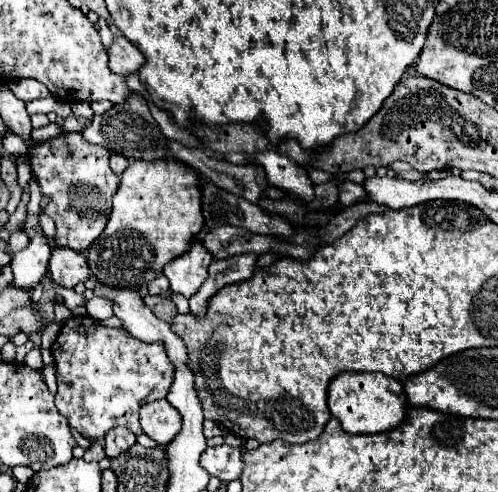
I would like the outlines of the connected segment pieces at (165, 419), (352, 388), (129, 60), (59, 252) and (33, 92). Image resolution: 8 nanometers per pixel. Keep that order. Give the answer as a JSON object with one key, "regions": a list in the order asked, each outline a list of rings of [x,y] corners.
{"regions":[[[[156,400],[140,408],[140,426],[160,448],[168,446],[180,432],[180,414],[168,406],[168,400]]],[[[344,372],[330,382],[328,406],[334,418],[342,422],[342,428],[352,434],[380,434],[394,430],[406,420],[408,398],[402,384],[394,378],[384,378],[384,374],[360,374]]],[[[114,36],[114,42],[108,50],[108,68],[120,76],[138,72],[144,64],[144,56],[136,46],[132,46],[124,36]]],[[[54,246],[50,258],[50,274],[60,286],[68,286],[68,288],[76,286],[78,282],[86,282],[90,270],[84,252]]],[[[14,80],[14,82],[8,84],[8,88],[24,102],[50,96],[50,90],[42,82],[38,82],[38,80]]]]}

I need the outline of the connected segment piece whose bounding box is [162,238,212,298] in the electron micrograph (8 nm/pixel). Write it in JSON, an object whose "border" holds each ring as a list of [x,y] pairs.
{"border":[[[200,238],[192,240],[188,252],[176,256],[168,266],[164,266],[164,276],[170,280],[170,290],[184,294],[190,298],[202,286],[208,276],[208,266],[212,262],[212,254]]]}

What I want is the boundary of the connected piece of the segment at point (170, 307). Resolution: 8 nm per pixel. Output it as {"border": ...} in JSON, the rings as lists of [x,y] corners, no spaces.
{"border":[[[147,295],[143,298],[144,304],[148,306],[148,308],[152,308],[154,312],[156,312],[156,318],[160,318],[160,320],[164,320],[164,322],[170,322],[178,312],[176,312],[176,306],[174,306],[174,302],[166,296],[150,296]]]}

